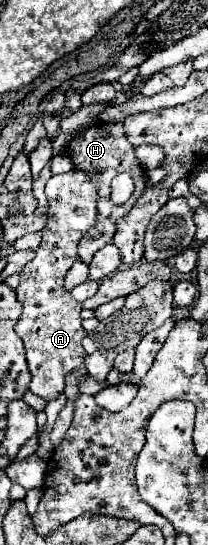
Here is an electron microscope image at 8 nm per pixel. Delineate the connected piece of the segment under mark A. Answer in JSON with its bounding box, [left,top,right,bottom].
[16,170,96,400]

